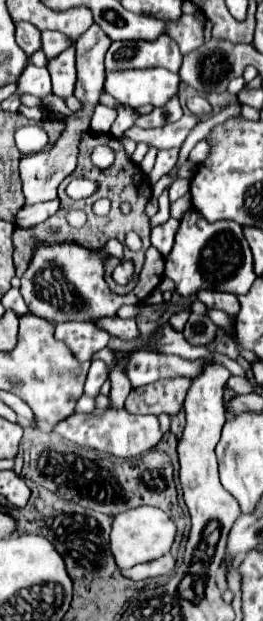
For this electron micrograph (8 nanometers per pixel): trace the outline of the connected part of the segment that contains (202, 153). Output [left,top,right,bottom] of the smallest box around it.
[190,139,210,161]

